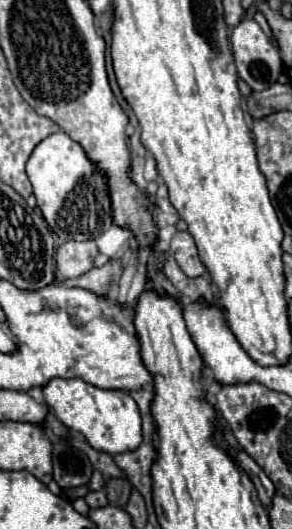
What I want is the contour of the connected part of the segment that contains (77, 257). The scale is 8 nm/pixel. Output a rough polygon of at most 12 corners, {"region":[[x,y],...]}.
{"region":[[67,241],[55,255],[57,271],[75,279],[93,269],[95,241]]}

